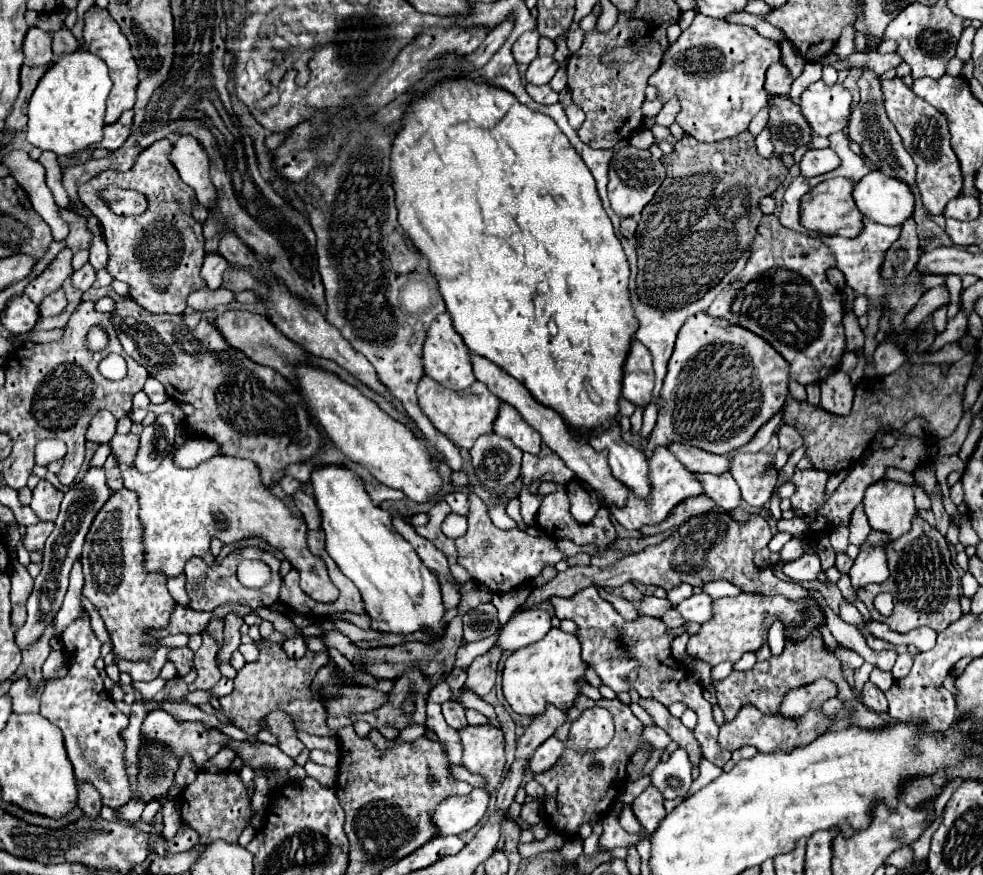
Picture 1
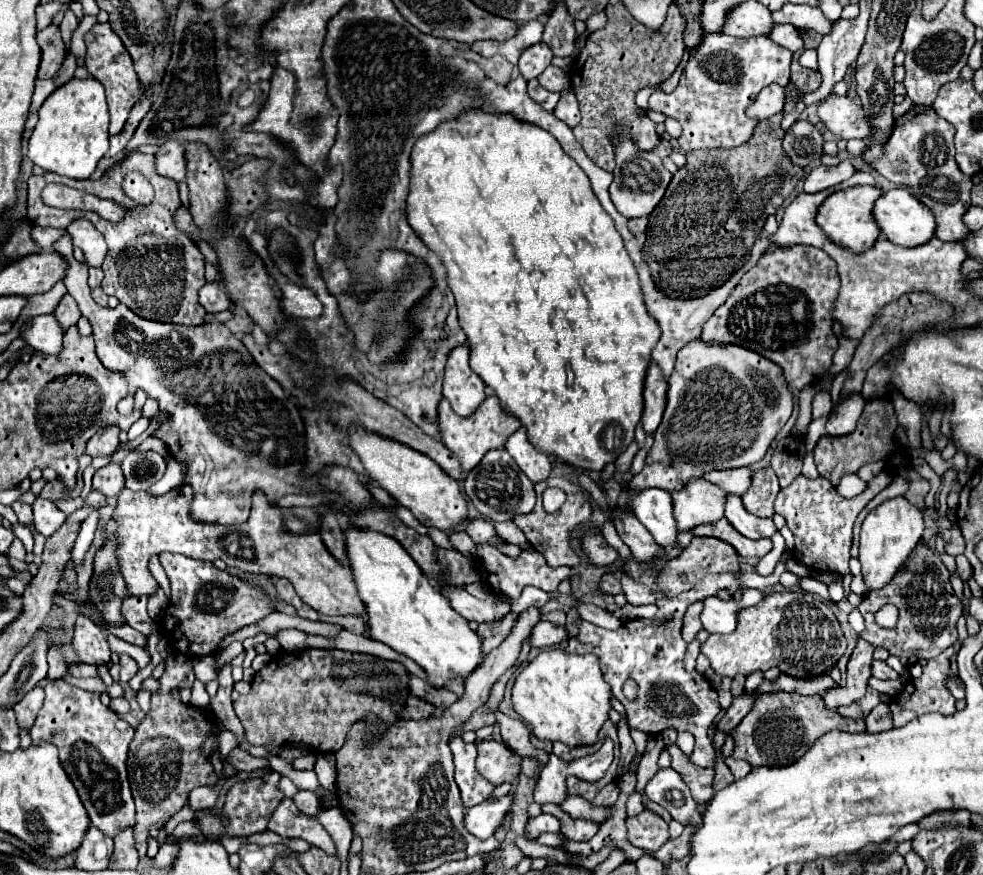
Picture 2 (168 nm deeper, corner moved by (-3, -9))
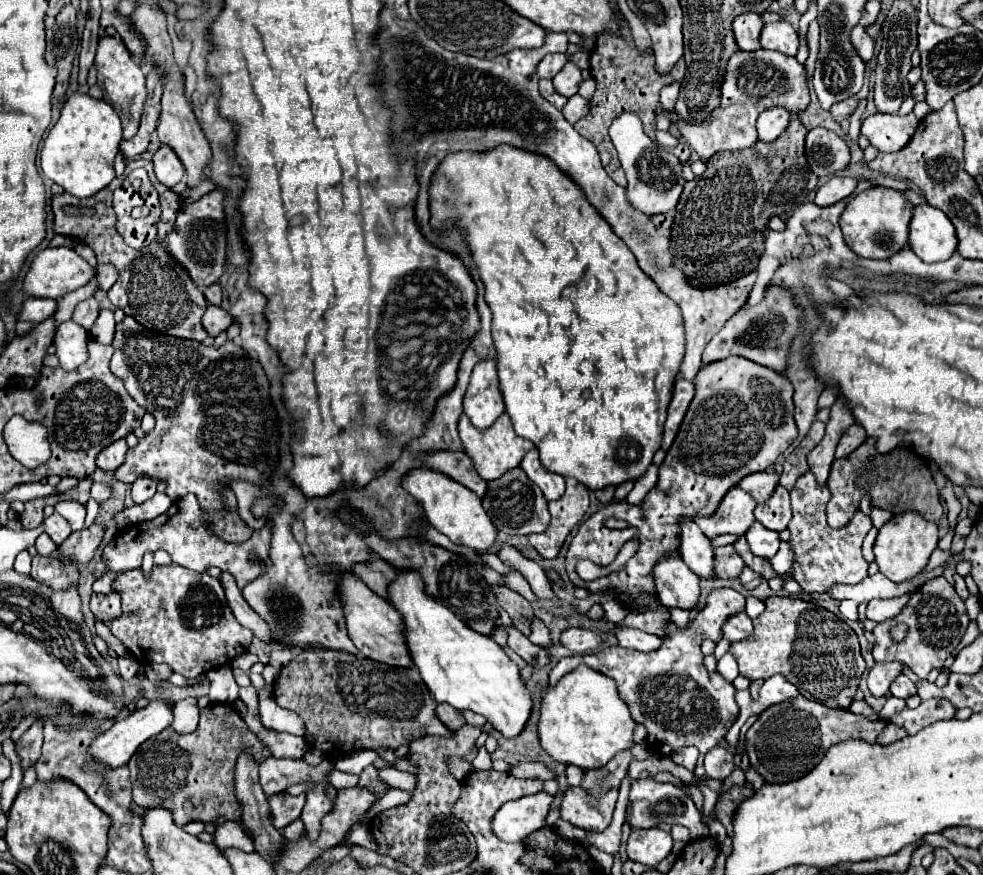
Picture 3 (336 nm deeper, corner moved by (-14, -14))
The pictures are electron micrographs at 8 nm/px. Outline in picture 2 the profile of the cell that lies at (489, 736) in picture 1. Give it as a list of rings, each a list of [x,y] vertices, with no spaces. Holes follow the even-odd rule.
[[[483,740],[477,744],[477,752],[479,752],[477,756],[479,774],[483,774],[495,786],[503,782],[513,782],[519,776],[521,758],[513,750],[509,750],[503,742]]]

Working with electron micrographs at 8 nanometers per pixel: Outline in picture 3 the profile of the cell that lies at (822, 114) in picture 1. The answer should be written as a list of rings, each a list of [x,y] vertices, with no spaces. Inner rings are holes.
[[[874,113],[862,121],[862,135],[868,137],[870,145],[874,145],[882,153],[900,151],[908,141],[918,125],[914,113],[900,117],[900,115],[884,115]]]

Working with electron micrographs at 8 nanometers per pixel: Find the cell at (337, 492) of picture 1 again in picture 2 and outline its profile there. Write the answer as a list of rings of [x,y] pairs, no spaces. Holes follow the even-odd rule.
[[[353,526],[345,530],[345,536],[349,566],[367,608],[373,640],[415,660],[425,670],[427,682],[435,688],[445,688],[453,678],[465,680],[483,662],[481,638],[469,628],[469,622],[427,582],[415,560],[407,556],[407,550],[395,538]]]

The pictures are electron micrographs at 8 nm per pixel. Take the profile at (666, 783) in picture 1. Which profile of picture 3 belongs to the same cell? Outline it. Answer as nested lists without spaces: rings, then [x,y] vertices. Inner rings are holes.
[[[650,777],[648,779],[636,779],[630,789],[630,803],[632,803],[632,815],[630,815],[630,827],[656,827],[660,821],[664,823],[678,823],[690,829],[692,839],[708,837],[708,825],[702,819],[702,811],[696,809],[694,801],[676,785],[672,783],[656,783]]]

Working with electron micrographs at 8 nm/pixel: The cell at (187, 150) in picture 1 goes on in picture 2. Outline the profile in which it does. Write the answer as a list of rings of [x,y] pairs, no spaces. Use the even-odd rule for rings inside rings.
[[[163,142],[155,154],[155,170],[161,176],[173,178],[177,182],[183,182],[187,176],[187,162],[185,162],[185,150],[179,142]]]

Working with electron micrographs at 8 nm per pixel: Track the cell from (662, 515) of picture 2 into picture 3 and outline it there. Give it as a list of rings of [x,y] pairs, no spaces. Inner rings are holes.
[[[680,517],[680,547],[678,553],[682,561],[698,575],[698,577],[714,577],[714,549],[710,545],[710,539],[702,535],[698,525],[692,519]]]

